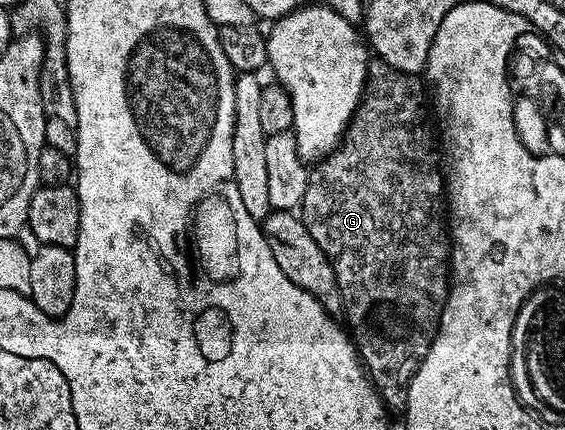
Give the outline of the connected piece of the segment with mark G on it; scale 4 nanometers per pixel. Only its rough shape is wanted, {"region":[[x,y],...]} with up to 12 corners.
{"region":[[377,59],[300,216],[390,411],[449,293],[415,74]]}

